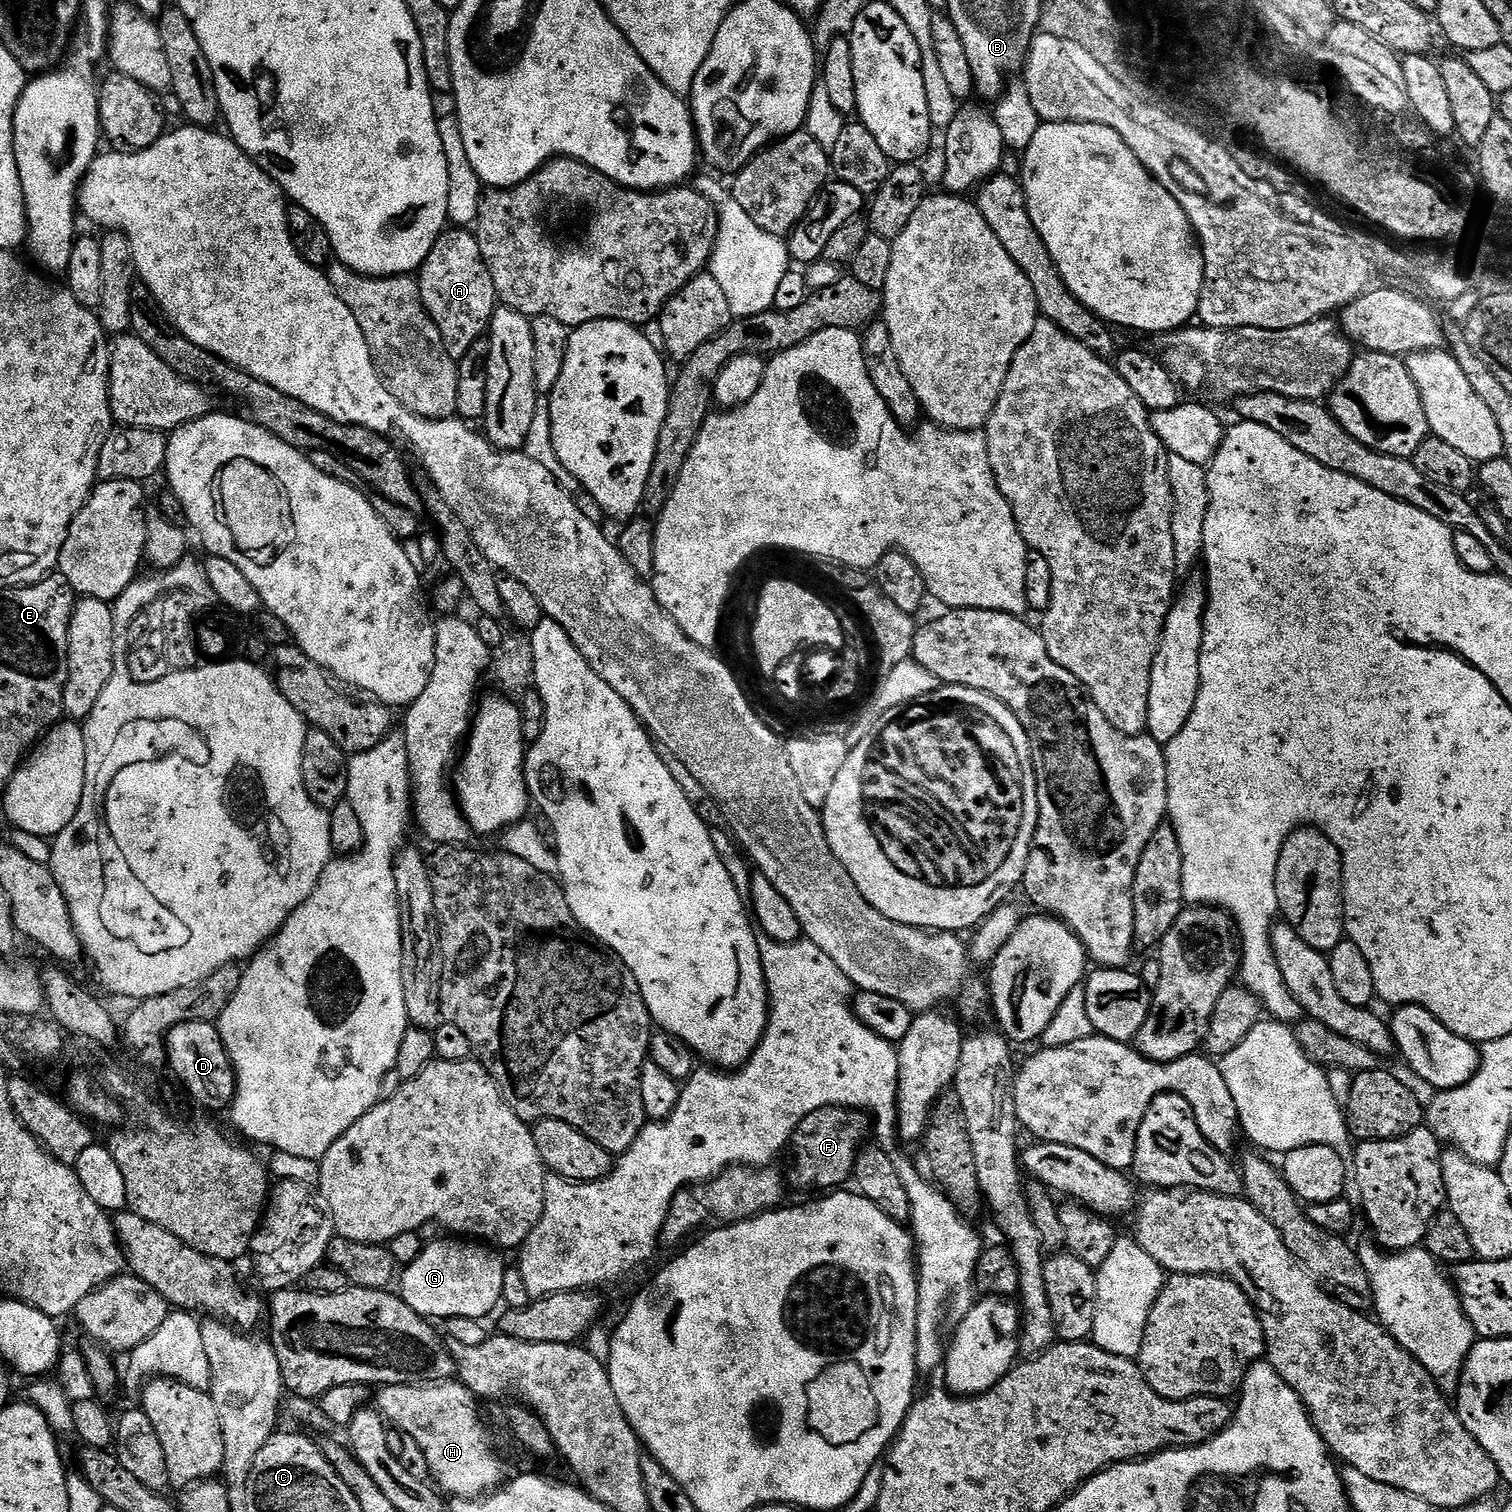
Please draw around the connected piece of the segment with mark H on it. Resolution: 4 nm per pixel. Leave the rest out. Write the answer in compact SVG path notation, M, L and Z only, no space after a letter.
M455 1379L438 1384L389 1384L377 1392L380 1393L377 1396L375 1393L374 1404L380 1415L393 1429L399 1430L411 1443L413 1440L420 1447L420 1452L432 1471L431 1479L441 1493L449 1497L452 1495L452 1498L475 1500L501 1487L505 1479L504 1468L492 1449L492 1440L488 1437L483 1422L480 1421L480 1412L476 1409L477 1397L466 1391L463 1384Z

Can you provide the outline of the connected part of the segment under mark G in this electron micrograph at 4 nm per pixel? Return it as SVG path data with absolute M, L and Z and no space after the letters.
M441 1238L429 1241L422 1254L401 1271L399 1295L415 1313L427 1320L450 1317L484 1320L502 1302L506 1264L498 1256L491 1247L470 1240Z

